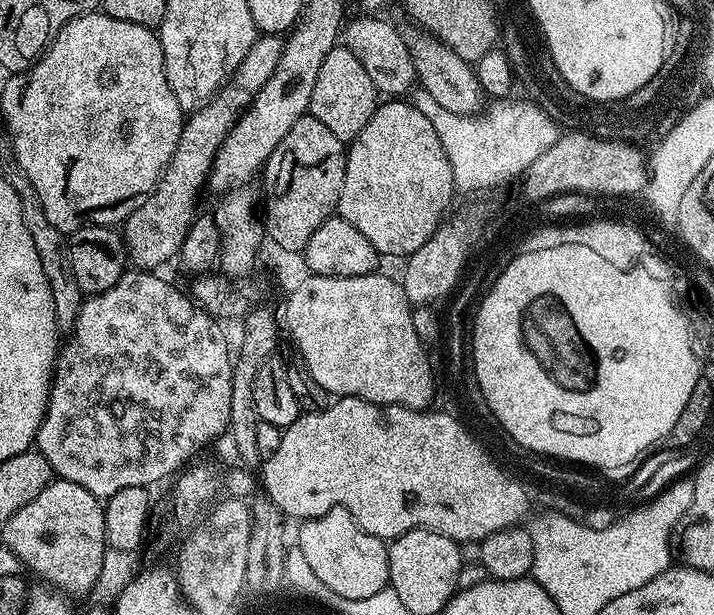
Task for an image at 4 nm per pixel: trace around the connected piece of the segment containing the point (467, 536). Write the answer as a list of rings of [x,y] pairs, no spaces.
[[[341,396],[333,399],[332,405],[321,412],[304,412],[290,427],[281,431],[278,450],[274,450],[274,454],[263,461],[264,469],[260,472],[260,484],[264,487],[263,495],[271,500],[280,513],[288,518],[293,516],[296,522],[313,520],[331,508],[345,508],[354,518],[354,522],[358,522],[358,526],[366,530],[366,534],[374,534],[385,542],[391,542],[403,532],[409,532],[415,528],[433,528],[438,534],[457,542],[465,542],[464,540],[479,542],[498,530],[519,525],[523,521],[520,519],[525,519],[526,516],[524,497],[519,488],[516,488],[514,484],[508,484],[508,480],[500,475],[496,468],[493,468],[496,460],[491,455],[488,456],[489,449],[481,444],[459,419],[456,421],[448,412],[432,411],[423,408],[407,408],[401,404],[375,404],[366,402],[362,398]]]

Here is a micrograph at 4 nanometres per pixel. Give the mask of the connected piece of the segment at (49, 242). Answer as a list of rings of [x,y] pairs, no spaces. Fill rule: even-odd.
[[[15,162],[9,163],[8,169],[3,169],[2,175],[14,186],[14,194],[18,194],[18,202],[22,206],[22,222],[26,222],[26,230],[34,238],[34,250],[38,250],[38,258],[42,258],[42,270],[46,270],[46,282],[50,282],[50,295],[54,298],[54,318],[56,331],[60,334],[71,334],[78,322],[80,307],[86,299],[85,292],[78,286],[74,278],[74,270],[70,270],[68,257],[68,242],[65,233],[58,231],[50,224],[46,210],[42,208],[42,198],[38,198],[38,190],[34,190],[30,178]]]

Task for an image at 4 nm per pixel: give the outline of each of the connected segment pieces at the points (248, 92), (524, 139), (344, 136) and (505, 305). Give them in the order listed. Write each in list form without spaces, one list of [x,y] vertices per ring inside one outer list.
[[[280,34],[257,35],[254,46],[246,50],[246,58],[242,58],[231,80],[203,108],[197,108],[185,119],[178,146],[156,187],[137,203],[135,210],[122,224],[124,247],[128,249],[131,263],[137,269],[160,270],[171,256],[173,259],[179,253],[198,215],[196,199],[200,191],[205,191],[214,158],[227,138],[228,131],[235,126],[241,111],[247,108],[258,90],[266,86],[266,78],[274,74],[274,66],[278,66],[278,58],[282,58],[285,41],[285,37]]]
[[[423,90],[416,93],[416,108],[422,110],[426,118],[430,118],[430,126],[434,126],[438,142],[442,142],[442,150],[446,150],[446,158],[450,158],[454,186],[460,194],[484,191],[487,193],[493,186],[503,185],[500,184],[503,180],[516,175],[519,177],[532,165],[534,158],[538,158],[538,154],[554,146],[558,135],[558,124],[555,120],[542,109],[527,107],[520,98],[516,98],[516,108],[504,108],[504,112],[496,108],[492,116],[486,112],[480,115],[459,116],[438,106],[434,98]]]
[[[345,46],[332,48],[318,70],[314,94],[310,94],[310,115],[318,118],[318,122],[322,122],[322,126],[329,128],[338,139],[351,142],[358,138],[358,134],[362,134],[377,103],[378,91],[355,54]]]
[[[588,246],[552,248],[552,252],[536,252],[536,256],[521,251],[517,255],[505,263],[500,276],[481,301],[472,323],[470,363],[477,386],[499,427],[505,433],[508,431],[508,436],[521,446],[532,444],[532,448],[544,448],[544,452],[560,452],[560,456],[576,456],[576,460],[592,460],[592,464],[617,464],[623,469],[631,460],[638,459],[640,452],[668,436],[664,428],[676,420],[680,404],[688,400],[688,388],[692,388],[692,380],[696,380],[696,364],[692,364],[692,352],[688,352],[684,324],[680,324],[680,316],[672,312],[672,303],[656,280],[648,280],[648,276],[641,276],[638,270],[616,269],[604,258],[598,258],[598,254],[590,252]]]

